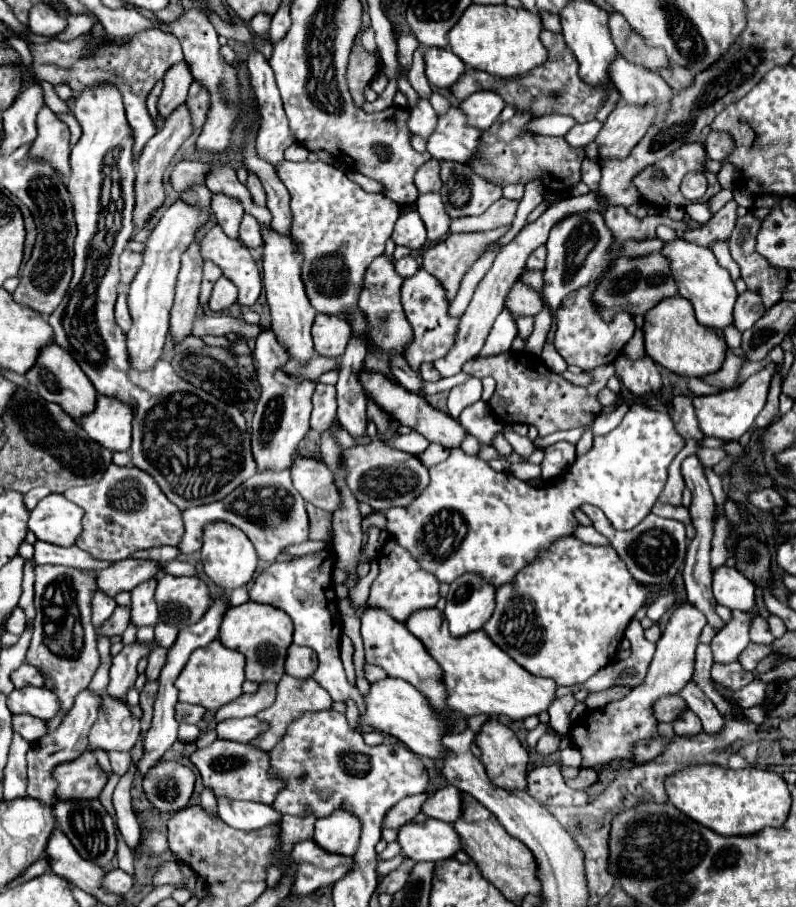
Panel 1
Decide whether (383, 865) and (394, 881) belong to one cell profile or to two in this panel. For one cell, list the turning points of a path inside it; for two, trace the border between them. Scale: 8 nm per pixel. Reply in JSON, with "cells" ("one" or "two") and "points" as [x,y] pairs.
{"cells":"two","points":[[383,875],[388,875],[390,872],[396,870],[396,868],[399,868],[402,865],[402,862],[404,862],[405,858]]}

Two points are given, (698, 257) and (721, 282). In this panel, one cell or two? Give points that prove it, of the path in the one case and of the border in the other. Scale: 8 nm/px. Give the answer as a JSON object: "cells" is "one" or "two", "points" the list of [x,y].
{"cells":"one","points":[[711,268]]}

